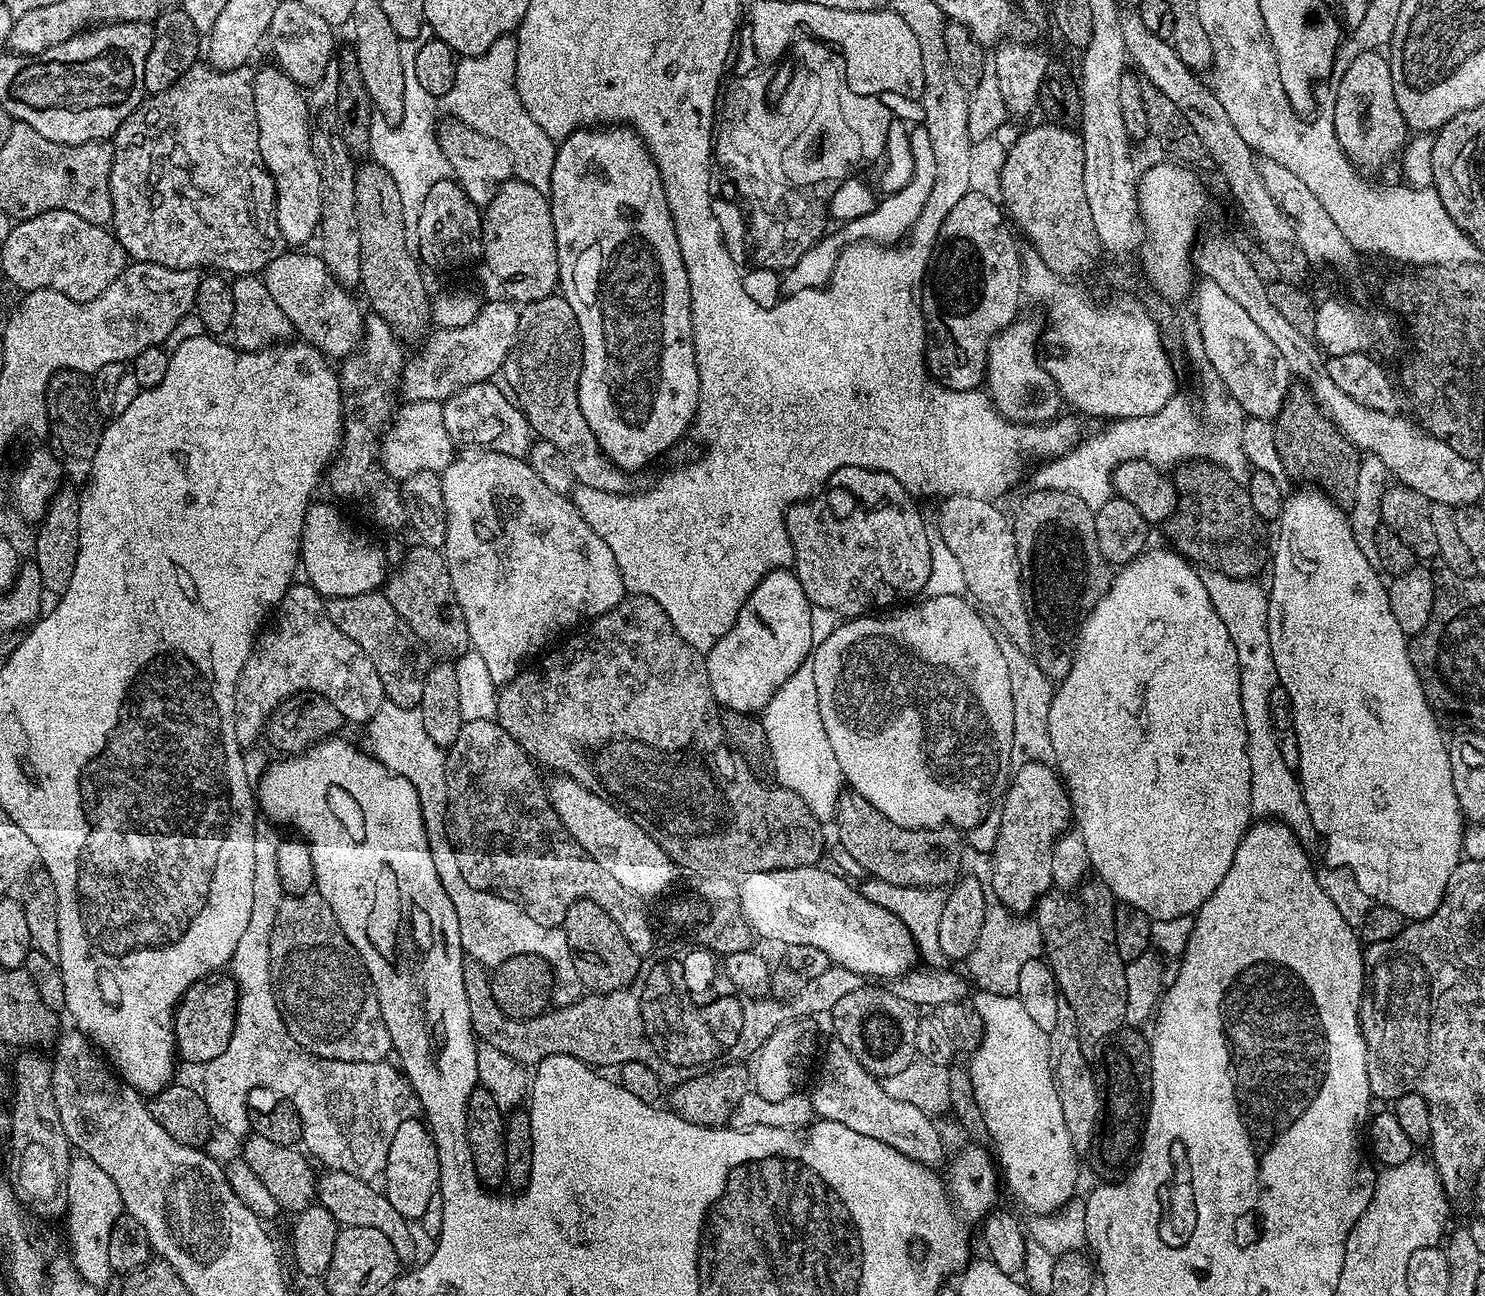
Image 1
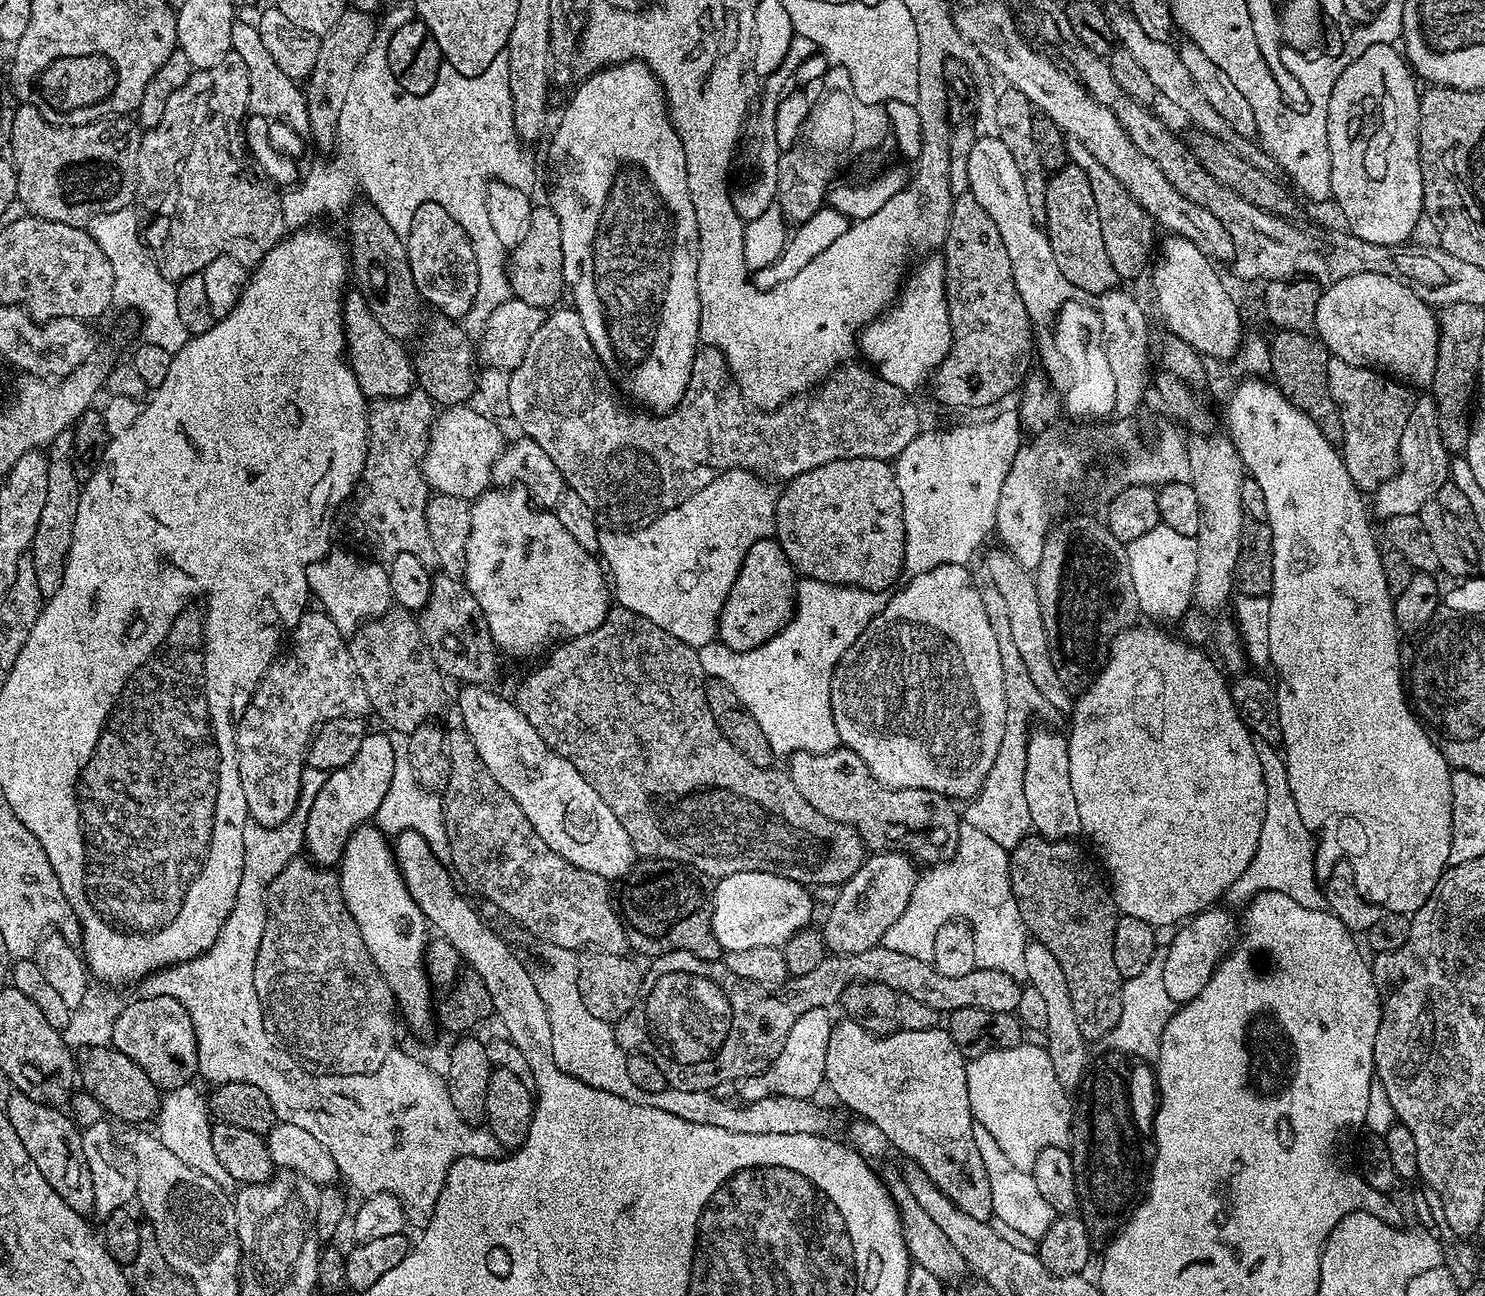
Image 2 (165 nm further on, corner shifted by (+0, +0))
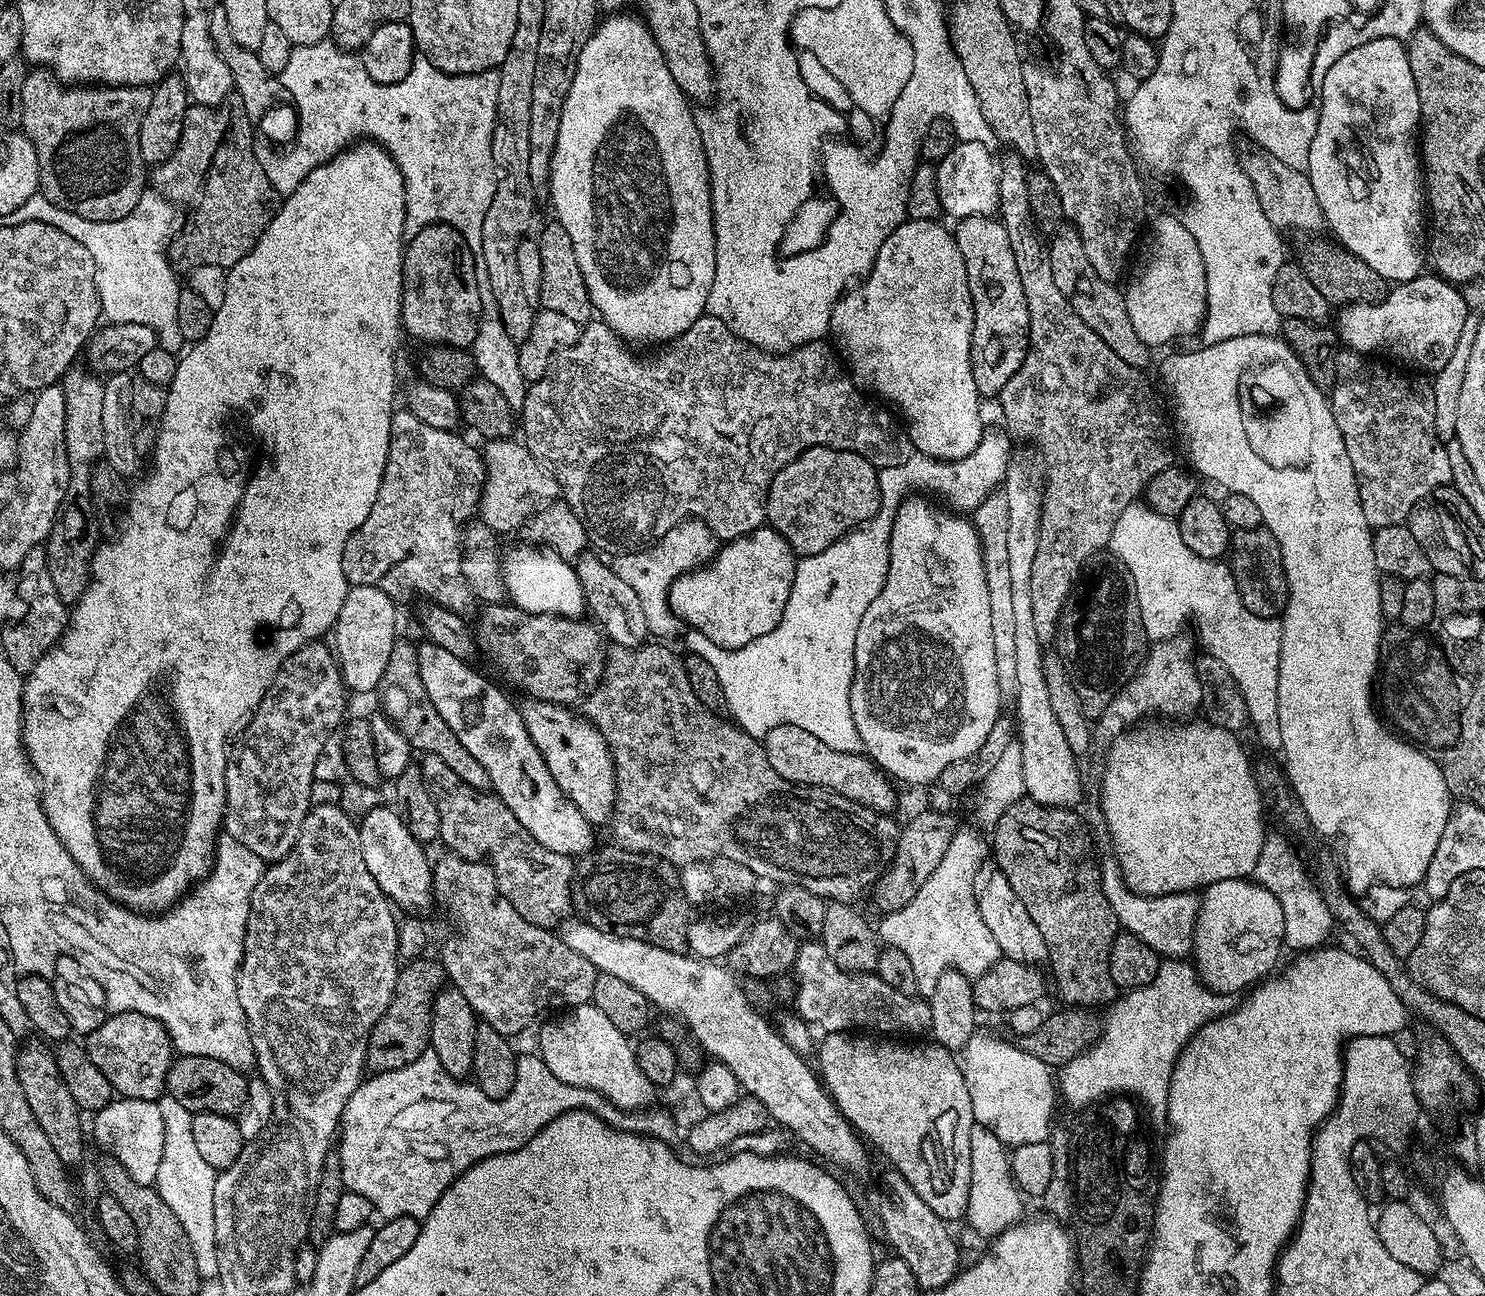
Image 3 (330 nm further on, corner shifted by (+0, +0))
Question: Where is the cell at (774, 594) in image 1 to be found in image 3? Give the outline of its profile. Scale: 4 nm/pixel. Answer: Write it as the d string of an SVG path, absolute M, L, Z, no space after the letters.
M771 526L758 527L750 534L727 541L709 563L678 577L668 591L668 605L691 631L706 634L714 646L741 648L754 642L754 638L762 638L762 634L770 634L770 630L782 622L797 559L782 534Z

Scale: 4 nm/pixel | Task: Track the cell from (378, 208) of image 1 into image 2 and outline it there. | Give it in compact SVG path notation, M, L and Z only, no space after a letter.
M437 315L435 319L436 328L425 327L416 352L414 348L412 366L416 370L416 384L419 391L425 392L437 405L467 405L471 401L468 399L477 395L478 352L473 337L457 321L449 320L447 316Z

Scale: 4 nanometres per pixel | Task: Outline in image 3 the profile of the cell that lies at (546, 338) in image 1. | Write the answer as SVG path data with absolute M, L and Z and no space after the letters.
M705 314L696 319L694 326L690 326L690 330L686 330L675 340L665 343L662 350L653 351L656 353L646 357L643 364L631 352L633 349L621 340L617 332L610 330L610 326L603 320L593 318L581 327L579 338L570 347L556 353L548 375L543 380L533 380L528 384L528 393L522 409L522 415L524 415L522 443L530 450L532 457L539 460L555 476L556 483L560 485L563 503L569 504L574 514L578 514L578 518L584 523L584 528L588 532L589 541L593 545L597 544L598 547L612 552L611 554L638 552L641 548L655 544L671 528L689 518L704 521L705 526L720 542L736 540L739 536L750 534L765 523L768 515L766 510L768 491L774 474L778 474L782 466L798 458L798 454L814 446L853 452L869 460L878 470L890 466L902 466L906 458L914 455L912 440L908 437L905 425L887 407L873 402L861 391L831 343L811 340L810 343L783 354L767 352L765 348L756 347L752 351L752 374L750 374L748 368L744 370L732 368L736 360L728 358L728 342L732 342L732 332L726 326L726 322L722 322L722 318Z

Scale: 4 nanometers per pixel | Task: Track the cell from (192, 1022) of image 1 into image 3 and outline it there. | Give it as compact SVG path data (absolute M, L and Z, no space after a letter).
M112 1012L86 1038L86 1051L95 1066L102 1070L107 1082L117 1097L125 1100L154 1100L159 1101L165 1095L168 1083L168 1071L174 1059L172 1039L168 1031L154 1018L137 1012Z

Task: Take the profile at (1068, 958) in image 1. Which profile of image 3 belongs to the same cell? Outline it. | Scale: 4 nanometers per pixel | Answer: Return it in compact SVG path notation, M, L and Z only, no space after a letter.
M1029 798L1014 802L991 829L990 852L994 860L996 856L995 867L1004 873L1046 941L1047 963L1052 964L1052 976L1063 1003L1073 1008L1096 1010L1099 1004L1111 1005L1118 996L1114 978L1110 978L1110 946L1114 946L1118 925L1102 890L1100 866L1097 857L1092 857L1092 840L1076 812L1072 808L1040 805Z

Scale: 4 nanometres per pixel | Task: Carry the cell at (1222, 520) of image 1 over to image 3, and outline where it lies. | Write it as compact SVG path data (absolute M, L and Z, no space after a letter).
M1263 526L1254 530L1235 530L1230 545L1231 556L1230 567L1234 582L1246 610L1250 610L1250 614L1258 614L1258 618L1279 617L1288 601L1288 583L1278 538L1274 538L1274 534L1270 534L1270 530Z

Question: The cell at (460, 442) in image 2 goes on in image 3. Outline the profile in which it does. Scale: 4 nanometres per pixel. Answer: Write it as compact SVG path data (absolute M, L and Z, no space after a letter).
M519 439L488 440L482 448L484 488L480 492L479 519L498 534L523 529L528 521L561 495L555 476L530 454Z

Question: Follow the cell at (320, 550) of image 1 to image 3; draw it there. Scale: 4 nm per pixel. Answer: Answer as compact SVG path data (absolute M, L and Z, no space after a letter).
M374 586L349 587L334 629L334 652L338 657L345 689L349 693L375 693L379 689L382 674L386 674L386 662L390 662L390 650L394 650L398 639L396 604L393 597Z

